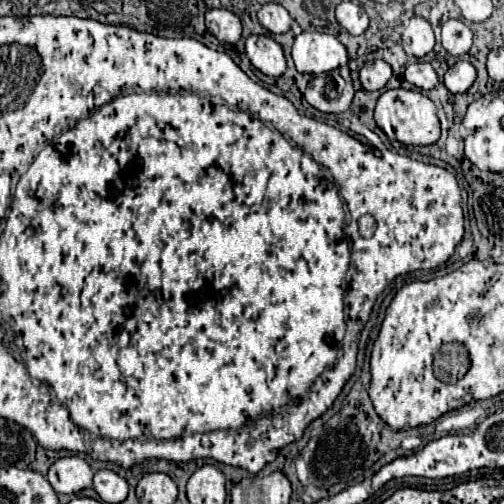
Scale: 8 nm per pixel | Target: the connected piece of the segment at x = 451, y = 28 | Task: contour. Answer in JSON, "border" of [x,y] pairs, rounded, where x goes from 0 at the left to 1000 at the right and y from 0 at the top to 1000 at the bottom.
{"border":[[[889,38],[877,50],[877,93],[905,113],[917,113],[937,93],[937,62],[909,38]]]}

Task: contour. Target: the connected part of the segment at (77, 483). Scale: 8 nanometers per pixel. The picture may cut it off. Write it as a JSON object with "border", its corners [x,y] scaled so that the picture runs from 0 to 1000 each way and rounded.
{"border":[[[143,903],[107,915],[91,946],[111,978],[155,978],[183,966],[183,942],[179,923],[163,907]]]}

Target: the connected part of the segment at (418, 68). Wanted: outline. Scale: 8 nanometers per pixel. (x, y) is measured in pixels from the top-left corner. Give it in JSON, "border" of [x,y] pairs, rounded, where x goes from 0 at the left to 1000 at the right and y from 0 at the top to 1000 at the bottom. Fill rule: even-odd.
{"border":[[[821,121],[806,133],[806,161],[833,177],[857,177],[869,165],[869,149],[845,121]]]}

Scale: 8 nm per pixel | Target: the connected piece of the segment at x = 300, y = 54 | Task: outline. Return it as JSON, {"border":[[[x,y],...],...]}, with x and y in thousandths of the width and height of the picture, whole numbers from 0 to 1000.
{"border":[[[599,62],[583,77],[579,117],[595,145],[635,149],[687,129],[690,105],[687,93],[663,69]]]}

